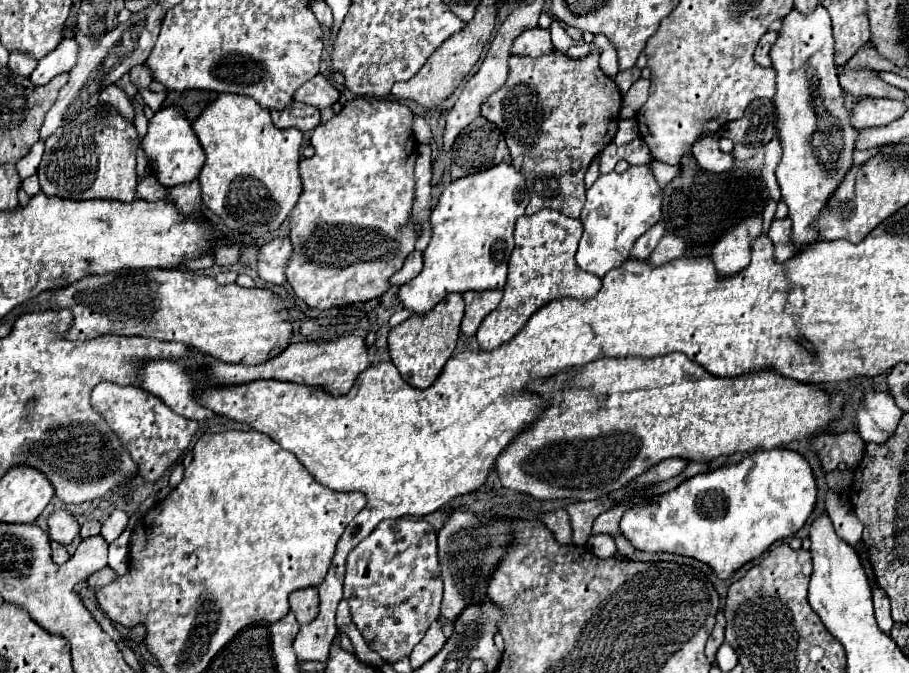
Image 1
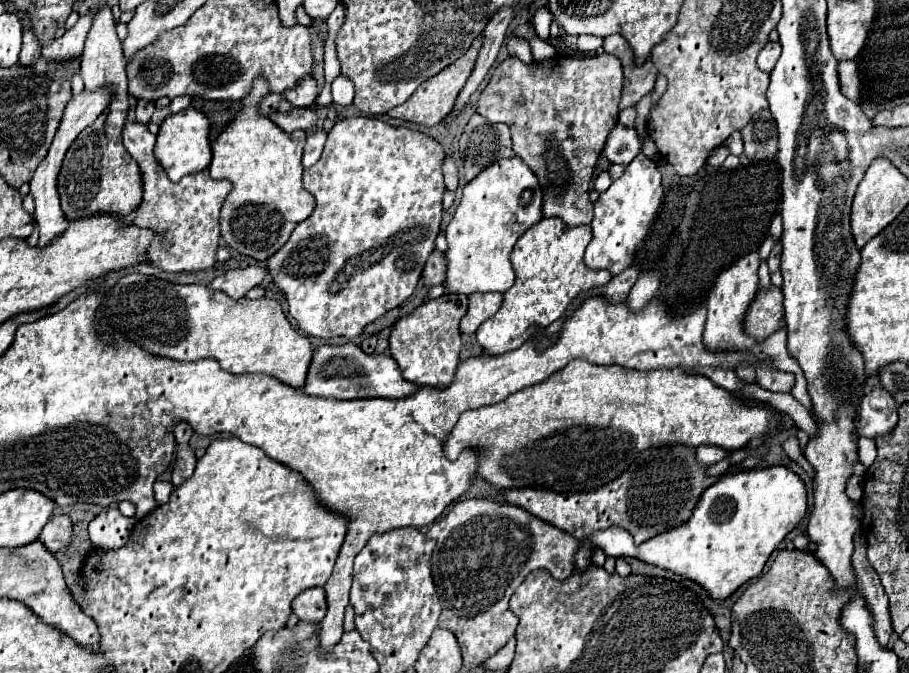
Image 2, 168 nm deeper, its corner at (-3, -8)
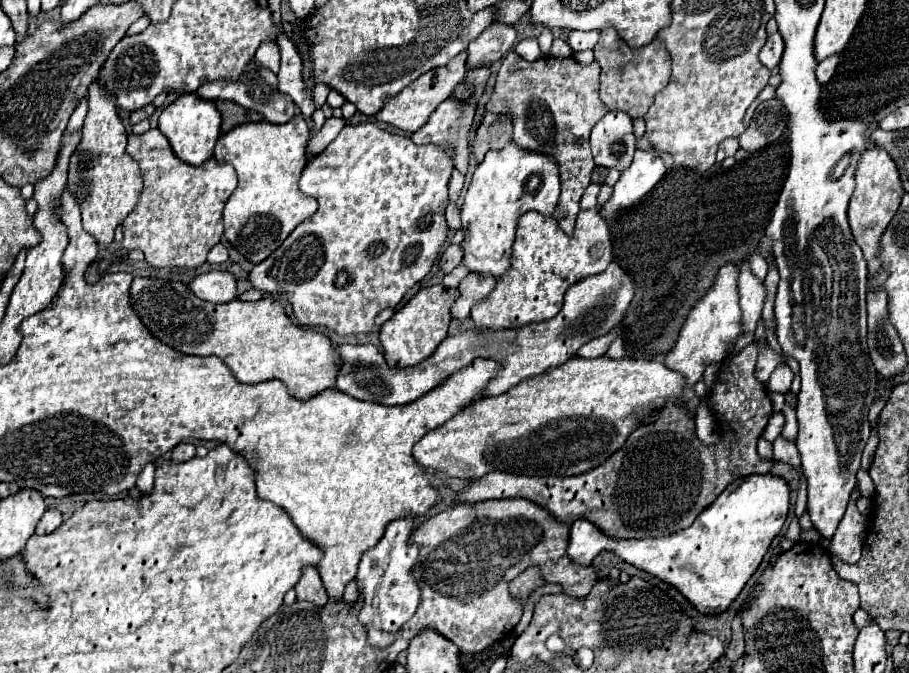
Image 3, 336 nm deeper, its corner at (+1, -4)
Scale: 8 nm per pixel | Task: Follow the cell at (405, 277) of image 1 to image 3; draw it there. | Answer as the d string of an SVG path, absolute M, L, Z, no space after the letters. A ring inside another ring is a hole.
M448 246L442 254L440 254L440 258L438 258L438 266L440 266L440 270L442 272L452 272L458 264L460 264L460 260L462 260L462 250L460 250L460 246Z

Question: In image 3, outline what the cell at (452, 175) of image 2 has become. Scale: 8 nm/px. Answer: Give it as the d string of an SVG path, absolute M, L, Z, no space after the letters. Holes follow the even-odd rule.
M454 168L452 170L452 176L450 176L450 182L448 182L448 192L450 192L450 200L458 200L458 196L460 196L460 190L462 190L462 186L464 186L464 176Z

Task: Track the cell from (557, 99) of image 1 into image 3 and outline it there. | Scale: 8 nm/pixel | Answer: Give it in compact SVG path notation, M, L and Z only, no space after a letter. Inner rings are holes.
M510 50L502 60L494 90L486 102L488 112L504 114L512 120L514 126L512 142L518 148L544 154L558 162L562 192L552 216L566 234L574 230L574 222L580 212L580 198L590 184L590 172L594 168L588 144L590 130L608 112L608 108L598 96L598 90L600 90L598 62L584 66L574 58L554 58L554 56L542 56L534 62L526 62L514 50Z

